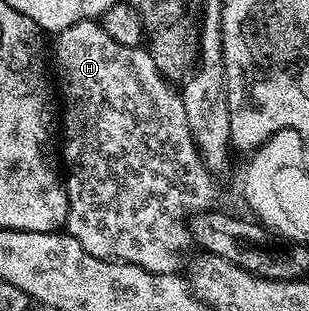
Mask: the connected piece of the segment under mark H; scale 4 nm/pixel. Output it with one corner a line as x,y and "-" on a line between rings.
97,19
81,20
57,33
54,44
54,72
58,75
56,92
62,95
60,104
60,132
66,135
66,141
60,144
60,160
66,163
64,183
68,198
68,214
66,215
65,231
88,254
101,260
113,260
120,264
135,264
149,272
159,272
164,276
177,273
182,264
182,251
191,247
190,226
186,217
186,204
190,204
190,192
194,192
194,180
202,180
202,169
206,167
198,156
198,148
194,144
192,134
188,130
188,114
184,114
184,102
179,89
173,88
171,81
162,75
156,62
150,57
145,47
135,46
129,42
114,40

